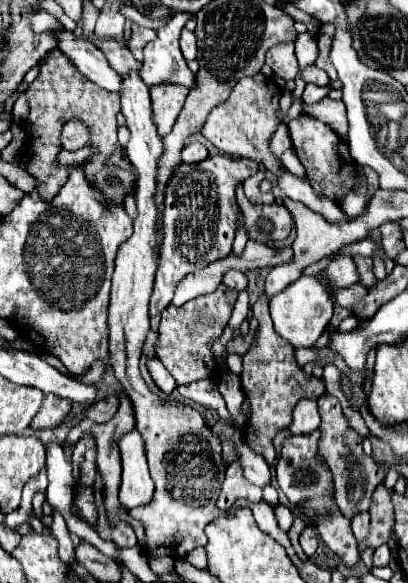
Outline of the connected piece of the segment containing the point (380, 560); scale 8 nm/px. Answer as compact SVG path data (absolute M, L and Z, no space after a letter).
M381 545L373 553L373 567L385 567L385 565L389 565L389 547Z

